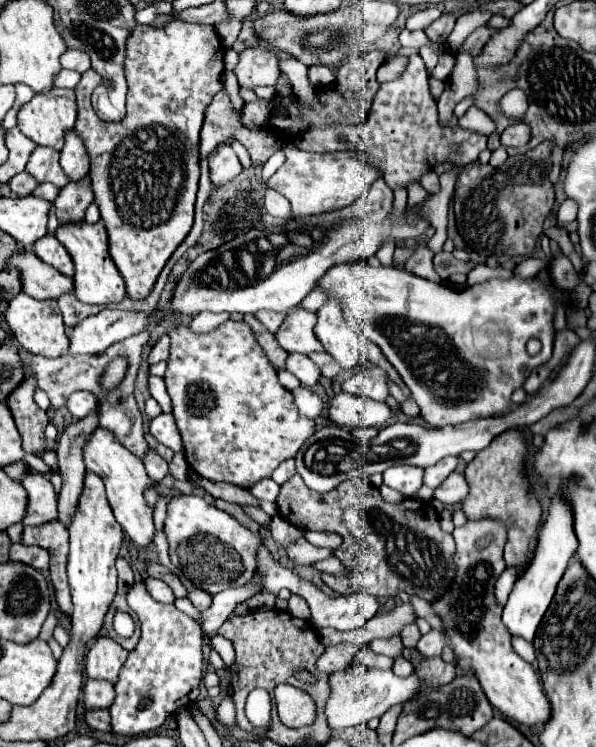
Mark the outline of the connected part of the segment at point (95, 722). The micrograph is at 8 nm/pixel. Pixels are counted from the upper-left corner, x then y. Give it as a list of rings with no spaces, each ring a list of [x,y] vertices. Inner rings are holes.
[[[86,709],[84,719],[92,729],[98,729],[98,731],[108,731],[110,727],[108,709]]]

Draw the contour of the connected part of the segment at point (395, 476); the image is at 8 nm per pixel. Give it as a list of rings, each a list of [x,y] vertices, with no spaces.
[[[394,465],[384,471],[384,483],[404,493],[404,497],[412,497],[414,491],[422,487],[422,469],[408,465]]]

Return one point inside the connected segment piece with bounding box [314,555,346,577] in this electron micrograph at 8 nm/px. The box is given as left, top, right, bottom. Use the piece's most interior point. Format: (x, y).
(331, 565)

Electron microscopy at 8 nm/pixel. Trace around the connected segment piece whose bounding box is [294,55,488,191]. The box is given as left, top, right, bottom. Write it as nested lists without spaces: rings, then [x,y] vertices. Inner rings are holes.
[[[410,55],[408,65],[400,77],[388,81],[388,87],[380,87],[376,93],[368,119],[362,125],[320,125],[308,129],[300,139],[294,139],[294,145],[304,151],[360,151],[368,163],[380,167],[384,173],[386,185],[396,189],[408,189],[412,183],[420,183],[422,175],[432,171],[440,163],[452,165],[468,165],[476,161],[482,149],[486,149],[486,135],[478,135],[475,131],[468,131],[459,126],[452,129],[450,126],[438,125],[438,111],[436,101],[430,93],[429,78],[426,76],[426,66],[420,55]],[[456,146],[456,150],[453,147]]]

